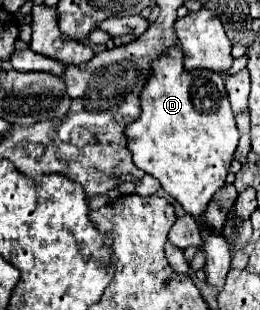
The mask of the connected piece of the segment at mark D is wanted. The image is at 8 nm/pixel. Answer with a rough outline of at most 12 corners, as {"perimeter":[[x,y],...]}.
{"perimeter":[[154,64],[126,128],[134,164],[200,224],[208,284],[232,254],[202,216],[238,128],[222,76]]}

